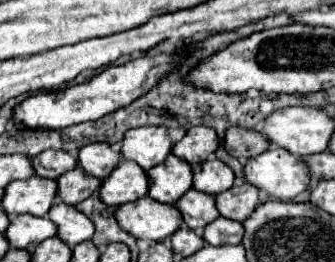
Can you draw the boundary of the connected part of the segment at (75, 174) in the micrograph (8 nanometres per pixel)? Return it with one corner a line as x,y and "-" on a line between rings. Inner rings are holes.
77,166
75,170
69,170
67,174
57,178
57,196
61,202
75,206
95,194
95,190
99,190
99,182
101,180
83,174
83,170
79,170

